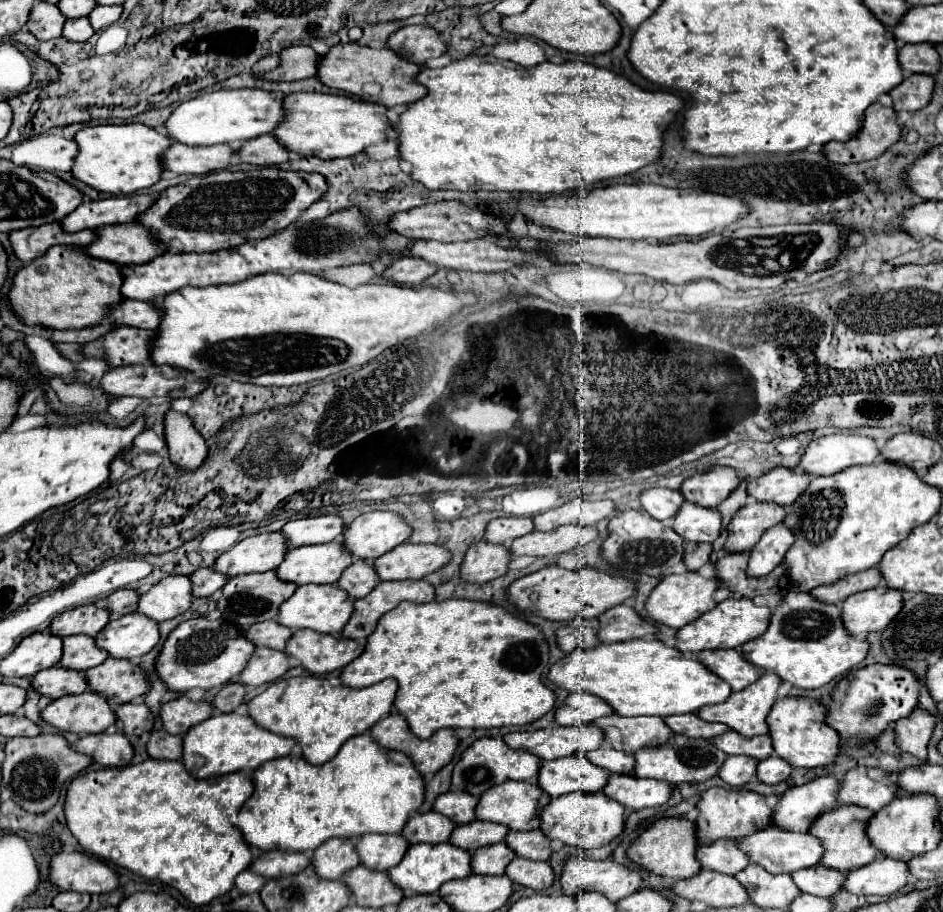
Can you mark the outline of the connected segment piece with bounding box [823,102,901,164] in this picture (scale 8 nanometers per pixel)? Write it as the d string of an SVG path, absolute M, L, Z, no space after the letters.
M879 102L865 110L865 126L847 142L829 142L823 146L823 154L837 164L863 162L881 156L889 146L901 138L901 126L897 124L897 112Z

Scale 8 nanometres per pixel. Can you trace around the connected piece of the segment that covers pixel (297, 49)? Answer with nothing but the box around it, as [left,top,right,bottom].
[263,46,319,80]

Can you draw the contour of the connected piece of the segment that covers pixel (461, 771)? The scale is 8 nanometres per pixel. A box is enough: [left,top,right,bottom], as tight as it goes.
[451,738,539,796]

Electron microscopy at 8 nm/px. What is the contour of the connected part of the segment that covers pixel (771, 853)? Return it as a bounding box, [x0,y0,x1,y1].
[739,826,823,874]

